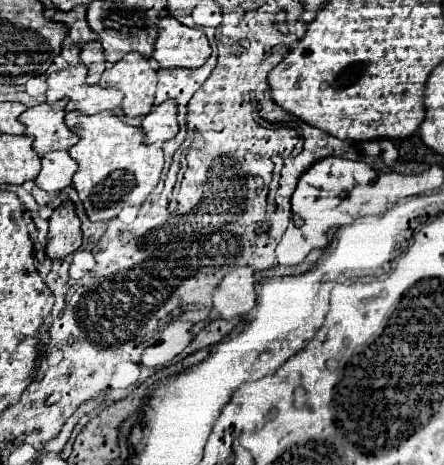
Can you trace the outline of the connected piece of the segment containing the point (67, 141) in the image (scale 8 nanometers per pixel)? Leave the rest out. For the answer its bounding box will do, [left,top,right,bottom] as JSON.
[20,104,78,156]

